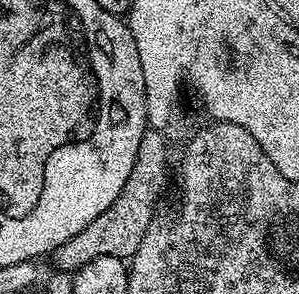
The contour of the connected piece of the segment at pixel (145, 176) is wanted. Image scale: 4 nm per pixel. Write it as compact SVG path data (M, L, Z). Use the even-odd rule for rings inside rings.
M148 129L143 132L141 145L137 147L137 161L133 161L133 173L129 173L129 181L125 181L125 189L121 189L121 193L117 193L113 205L109 205L109 209L105 209L105 213L101 213L101 217L93 217L93 221L89 221L89 225L85 225L85 229L81 229L81 233L69 237L69 241L65 241L65 245L50 252L50 262L58 271L74 273L79 268L89 265L89 261L93 261L97 257L117 257L127 261L134 255L137 245L141 245L141 237L145 237L145 233L156 222L155 206L158 205L159 198L163 195L163 189L167 185L167 139L163 134L164 132L159 129Z

